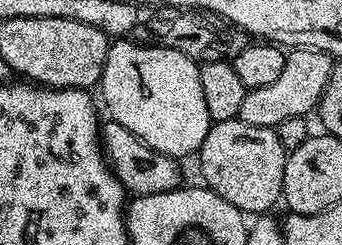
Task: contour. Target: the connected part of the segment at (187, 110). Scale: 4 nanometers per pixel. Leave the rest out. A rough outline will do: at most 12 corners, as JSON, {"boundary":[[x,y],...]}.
{"boundary":[[116,38],[107,115],[162,154],[199,153],[214,123],[200,64]]}

